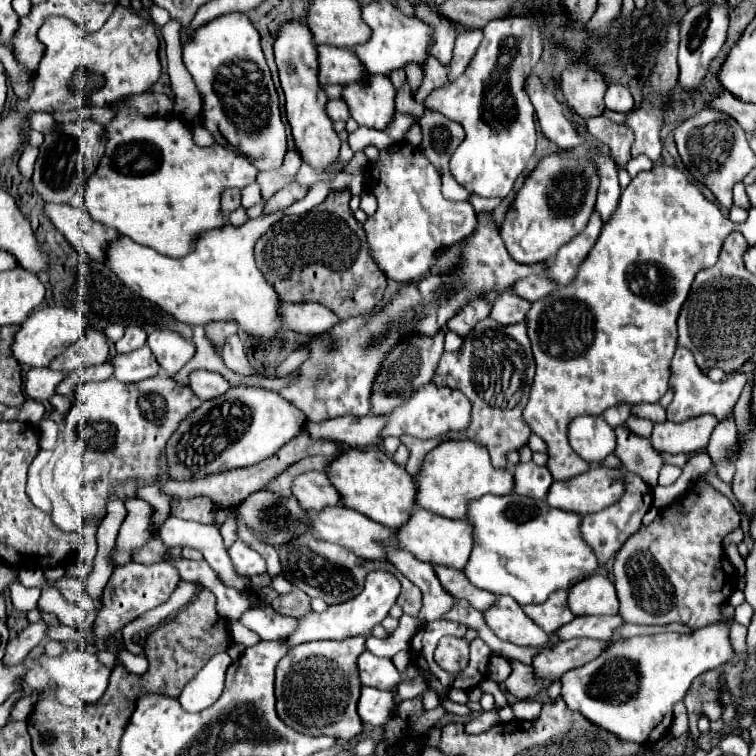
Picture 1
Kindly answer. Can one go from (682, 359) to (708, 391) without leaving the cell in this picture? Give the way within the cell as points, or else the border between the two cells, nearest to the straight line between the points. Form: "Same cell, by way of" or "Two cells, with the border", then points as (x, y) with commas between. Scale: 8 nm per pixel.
Same cell, by way of (693, 375)

